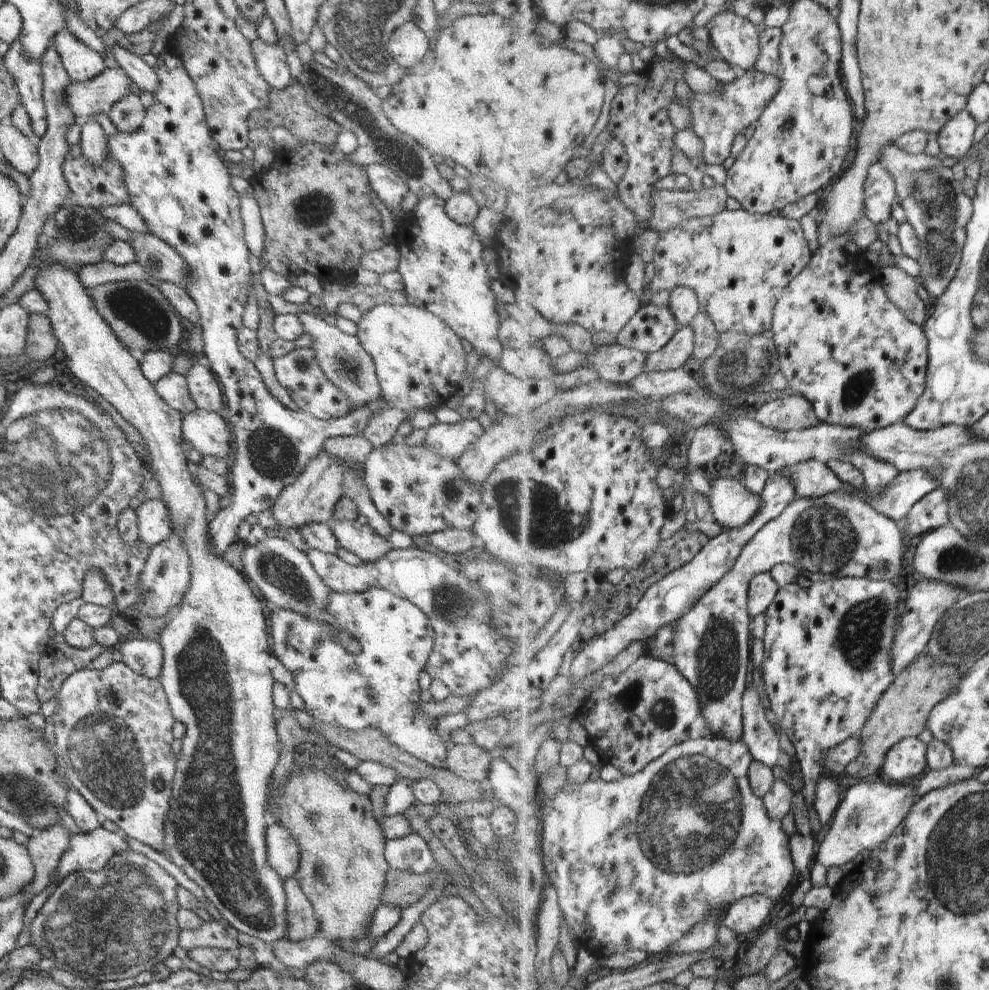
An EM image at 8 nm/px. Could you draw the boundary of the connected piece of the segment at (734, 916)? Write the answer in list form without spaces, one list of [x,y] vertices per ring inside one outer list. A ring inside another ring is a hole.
[[[764,894],[746,897],[726,910],[723,924],[743,937],[766,924],[766,920],[772,914],[774,903],[774,898]]]

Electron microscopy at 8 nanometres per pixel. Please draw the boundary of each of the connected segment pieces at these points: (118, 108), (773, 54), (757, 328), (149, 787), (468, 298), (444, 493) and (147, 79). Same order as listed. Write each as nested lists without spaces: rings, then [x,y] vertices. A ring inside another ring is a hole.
[[[130,92],[117,100],[106,114],[120,133],[131,133],[142,126],[145,110],[138,94]]]
[[[768,27],[761,32],[761,59],[756,68],[769,75],[779,75],[783,68],[781,44],[783,41],[783,27]]]
[[[744,208],[738,209],[737,211],[726,209],[724,212],[721,212],[716,216],[700,218],[690,217],[681,225],[672,227],[670,230],[660,232],[659,234],[659,241],[657,242],[653,253],[655,277],[648,286],[646,286],[644,294],[644,297],[647,298],[648,304],[650,304],[650,298],[652,298],[652,292],[654,291],[667,289],[670,292],[676,287],[680,287],[682,285],[692,287],[698,293],[699,301],[701,302],[701,310],[707,312],[714,319],[717,329],[721,332],[721,334],[728,331],[734,331],[748,333],[753,336],[754,334],[762,334],[762,332],[766,332],[766,330],[772,330],[777,304],[781,299],[781,296],[784,294],[785,288],[793,282],[796,275],[800,274],[801,271],[804,271],[805,268],[813,262],[813,256],[816,253],[812,252],[812,248],[810,248],[810,242],[808,242],[806,234],[804,234],[804,226],[802,226],[800,219],[790,219],[786,213],[760,214],[750,212]]]
[[[119,661],[112,663],[110,666],[100,671],[94,668],[88,668],[71,674],[62,683],[57,695],[59,704],[57,706],[57,711],[51,716],[54,724],[54,750],[57,756],[57,763],[62,772],[64,772],[64,775],[67,776],[67,782],[82,795],[82,798],[90,804],[102,819],[108,818],[108,820],[112,820],[116,826],[120,826],[120,828],[126,832],[127,836],[135,838],[138,842],[142,842],[142,844],[148,844],[148,846],[156,850],[156,852],[164,853],[165,820],[169,809],[171,784],[175,775],[175,760],[177,759],[171,747],[171,742],[174,739],[171,730],[176,720],[172,714],[172,709],[165,695],[165,690],[159,679],[149,679],[147,676],[139,675],[126,663]]]
[[[434,195],[419,200],[417,206],[406,213],[398,230],[393,231],[393,242],[401,254],[398,272],[403,278],[403,293],[408,303],[430,311],[447,324],[461,339],[468,340],[482,358],[492,360],[492,368],[500,367],[503,346],[498,340],[499,321],[503,316],[503,293],[497,286],[494,267],[485,259],[486,248],[472,226],[459,225],[445,211],[445,201]]]
[[[386,443],[372,449],[365,458],[364,479],[366,488],[378,512],[393,526],[408,536],[426,536],[446,529],[464,529],[472,531],[477,522],[481,506],[481,494],[457,467],[455,461],[444,458],[426,445],[408,445],[406,443]]]
[[[109,42],[109,50],[114,54],[116,62],[131,80],[141,90],[146,90],[146,92],[153,94],[159,83],[154,69],[144,63],[138,55],[122,48],[118,43]]]

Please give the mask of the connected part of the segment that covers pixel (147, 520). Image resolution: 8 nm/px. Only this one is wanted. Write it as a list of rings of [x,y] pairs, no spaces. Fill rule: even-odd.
[[[161,498],[146,499],[135,511],[139,522],[140,541],[153,547],[170,536],[170,511]]]

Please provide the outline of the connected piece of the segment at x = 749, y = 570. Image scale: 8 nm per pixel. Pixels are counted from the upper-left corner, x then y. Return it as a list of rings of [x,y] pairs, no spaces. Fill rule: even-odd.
[[[837,492],[824,495],[823,497],[816,497],[815,499],[808,497],[794,496],[792,503],[788,508],[771,523],[768,523],[760,533],[758,533],[748,544],[735,567],[724,578],[715,584],[696,604],[695,607],[686,613],[682,619],[677,621],[677,640],[676,651],[674,651],[671,661],[685,674],[690,684],[696,686],[697,691],[700,693],[701,706],[703,708],[703,715],[709,721],[710,728],[713,728],[715,733],[720,737],[724,737],[732,742],[743,740],[745,735],[745,692],[749,690],[749,682],[752,673],[752,622],[753,618],[750,616],[749,602],[750,602],[750,589],[754,578],[762,573],[771,573],[778,564],[790,563],[799,568],[800,573],[806,577],[812,578],[815,582],[832,580],[835,576],[846,577],[864,577],[872,580],[889,581],[891,578],[902,578],[904,573],[904,553],[905,548],[905,533],[902,530],[902,523],[895,521],[889,516],[879,513],[864,497],[860,497],[857,493]]]

